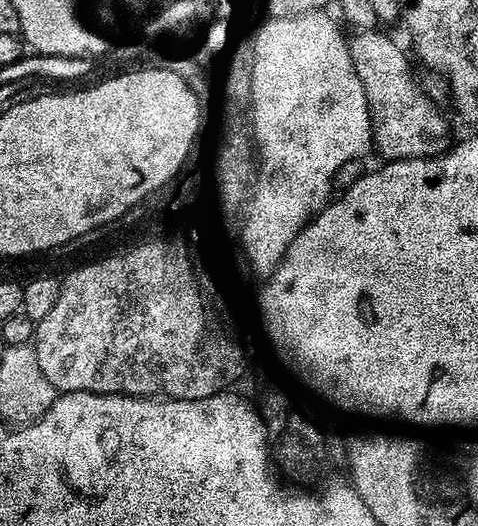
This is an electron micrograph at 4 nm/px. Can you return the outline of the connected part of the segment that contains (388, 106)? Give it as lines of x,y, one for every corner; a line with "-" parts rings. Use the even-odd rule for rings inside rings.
381,28
356,30
350,38
352,62
368,90
370,105
374,113
374,150
381,154
381,159
397,162
403,158
429,158
435,154
445,154
453,145
452,126
440,106
424,91
422,83
416,79
416,70
412,67
412,58
408,55
409,47
399,42
392,34

